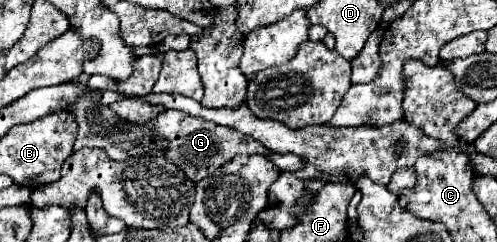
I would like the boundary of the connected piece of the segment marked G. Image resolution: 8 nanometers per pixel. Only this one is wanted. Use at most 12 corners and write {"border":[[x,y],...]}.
{"border":[[168,109],[154,117],[164,157],[192,181],[234,155],[274,151],[236,129]]}

